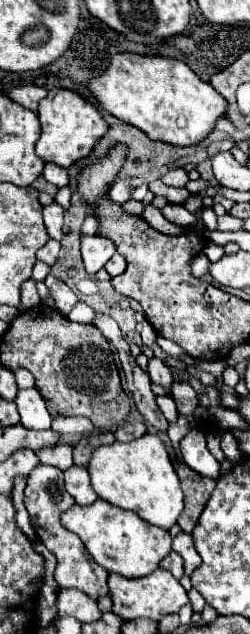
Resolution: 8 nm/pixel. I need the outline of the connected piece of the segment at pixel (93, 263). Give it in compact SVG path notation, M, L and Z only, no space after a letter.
M82 237L82 261L88 275L96 275L106 261L116 253L114 241L108 237Z

